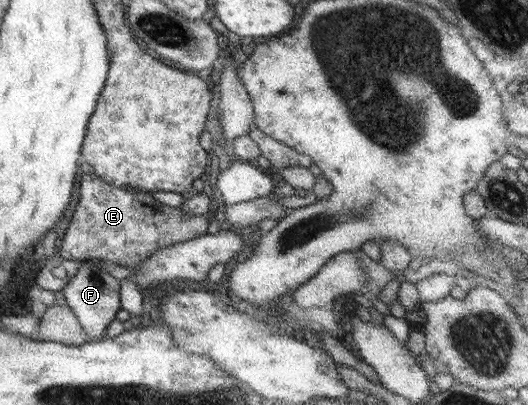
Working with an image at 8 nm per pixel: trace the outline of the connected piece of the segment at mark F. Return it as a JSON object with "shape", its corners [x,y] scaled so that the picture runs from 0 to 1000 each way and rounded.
{"shape":[[[184,647],[161,652],[142,672],[142,681],[117,711],[127,760],[146,785],[157,820],[169,840],[191,837],[199,822],[199,807],[218,785],[218,770],[227,763],[225,736],[227,694],[193,672],[184,659]]]}

